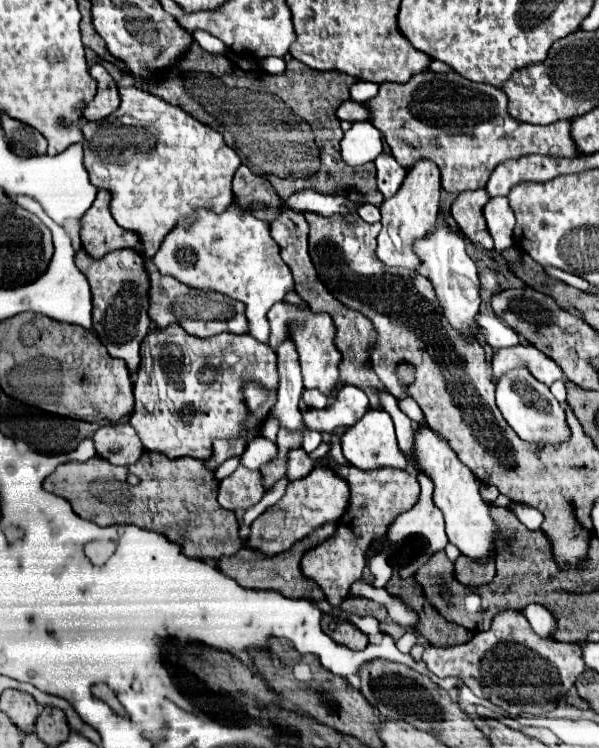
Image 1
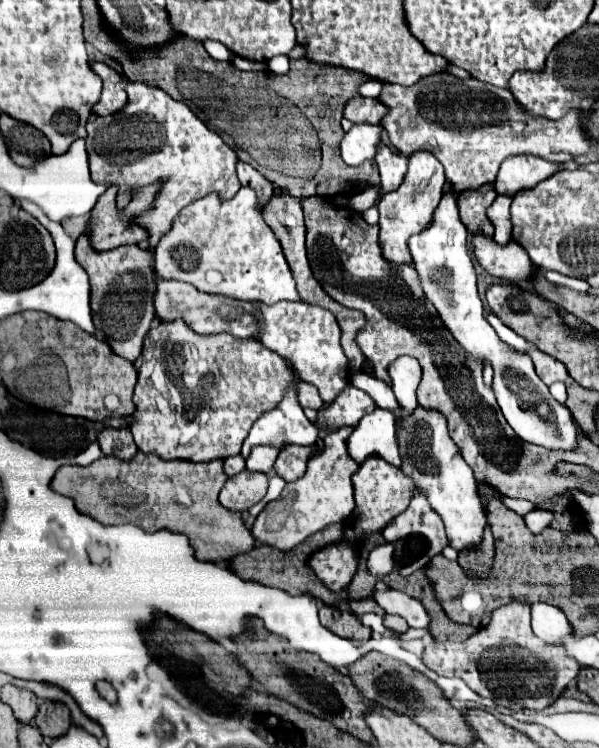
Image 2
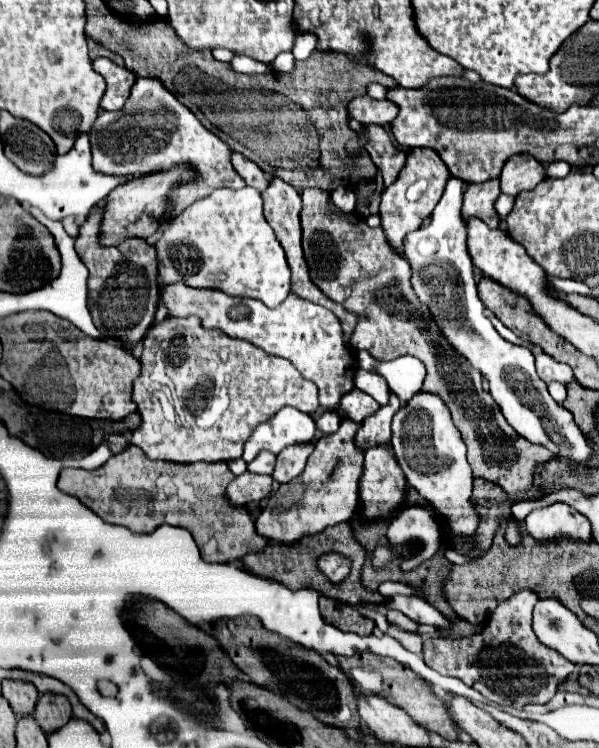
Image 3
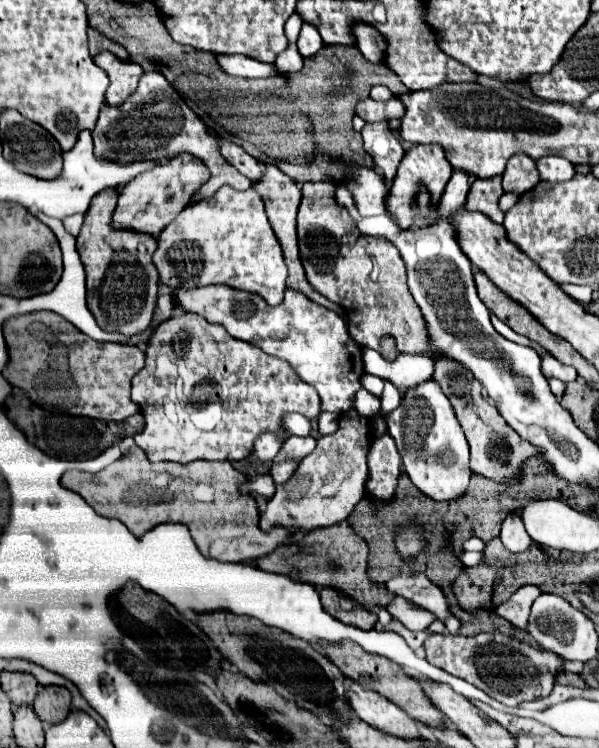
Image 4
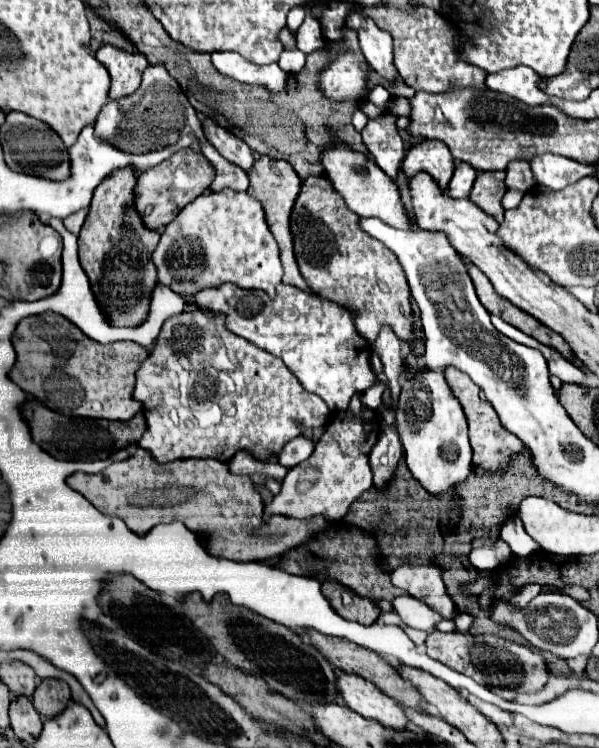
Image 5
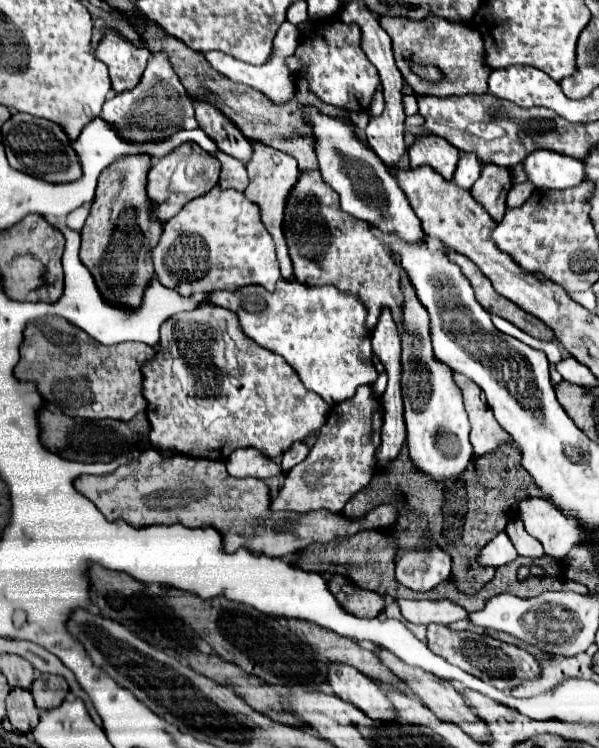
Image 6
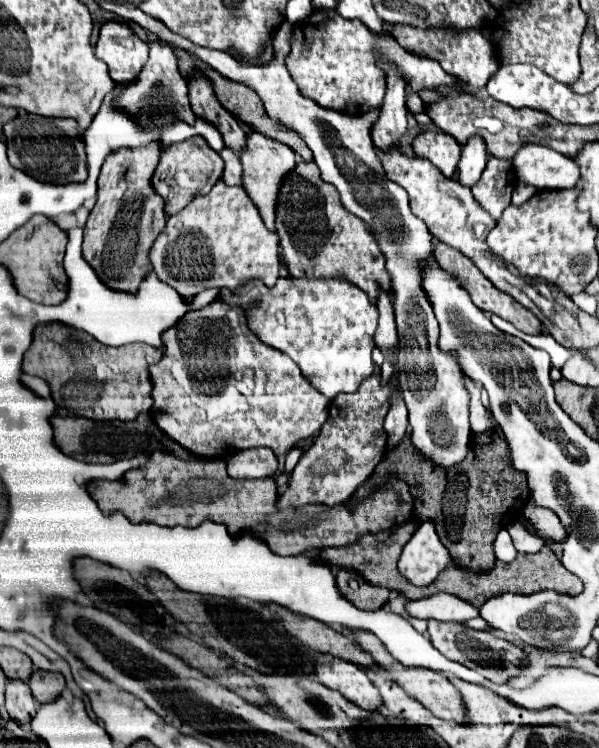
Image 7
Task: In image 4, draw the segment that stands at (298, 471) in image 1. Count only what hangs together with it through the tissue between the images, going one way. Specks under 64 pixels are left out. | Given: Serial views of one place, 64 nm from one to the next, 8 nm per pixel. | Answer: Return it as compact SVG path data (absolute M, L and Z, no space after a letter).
M280 462L280 464L272 464L270 474L272 474L272 478L274 478L276 484L282 484L282 482L286 482L286 480L294 474L296 466L298 466L298 462Z

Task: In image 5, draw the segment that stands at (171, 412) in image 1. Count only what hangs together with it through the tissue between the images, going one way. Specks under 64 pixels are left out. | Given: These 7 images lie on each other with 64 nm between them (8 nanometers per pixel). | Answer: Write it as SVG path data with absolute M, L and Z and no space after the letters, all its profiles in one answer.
M190 312L170 316L164 322L150 356L136 372L138 380L134 388L134 398L142 400L144 416L148 422L148 430L144 432L140 446L150 450L158 462L172 462L178 458L214 458L220 462L228 462L238 450L248 450L264 462L276 462L278 452L284 448L284 444L300 436L302 428L322 428L330 416L330 408L326 408L322 398L304 390L298 378L286 368L282 360L278 360L278 356L272 356L246 342L244 338L234 336L224 326L220 326L220 336L228 348L230 360L234 362L234 370L226 372L230 378L216 374L212 376L208 370L198 370L190 364L192 352L196 350L200 338L198 328L194 326L194 316Z

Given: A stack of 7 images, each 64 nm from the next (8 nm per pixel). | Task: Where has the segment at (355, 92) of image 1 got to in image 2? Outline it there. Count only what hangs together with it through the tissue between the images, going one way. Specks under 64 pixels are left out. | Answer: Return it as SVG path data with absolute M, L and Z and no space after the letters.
M368 80L366 84L360 86L360 94L366 98L378 98L380 92L382 92L382 82L378 80Z

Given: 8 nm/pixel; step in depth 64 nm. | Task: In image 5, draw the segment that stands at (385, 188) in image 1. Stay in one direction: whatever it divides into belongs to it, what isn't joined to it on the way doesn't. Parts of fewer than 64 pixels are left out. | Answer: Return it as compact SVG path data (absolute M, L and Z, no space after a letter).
M384 112L382 116L368 120L368 124L362 130L362 140L368 152L390 178L396 178L400 162L406 154L396 120L398 116L394 116L392 112Z

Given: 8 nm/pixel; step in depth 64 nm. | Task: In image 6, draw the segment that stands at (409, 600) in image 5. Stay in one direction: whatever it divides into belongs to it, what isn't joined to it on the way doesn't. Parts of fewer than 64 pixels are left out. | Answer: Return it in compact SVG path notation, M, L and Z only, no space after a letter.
M440 598L440 600L398 600L402 616L408 622L414 624L452 624L458 620L464 620L468 616L468 610L460 604L454 604L452 600Z

